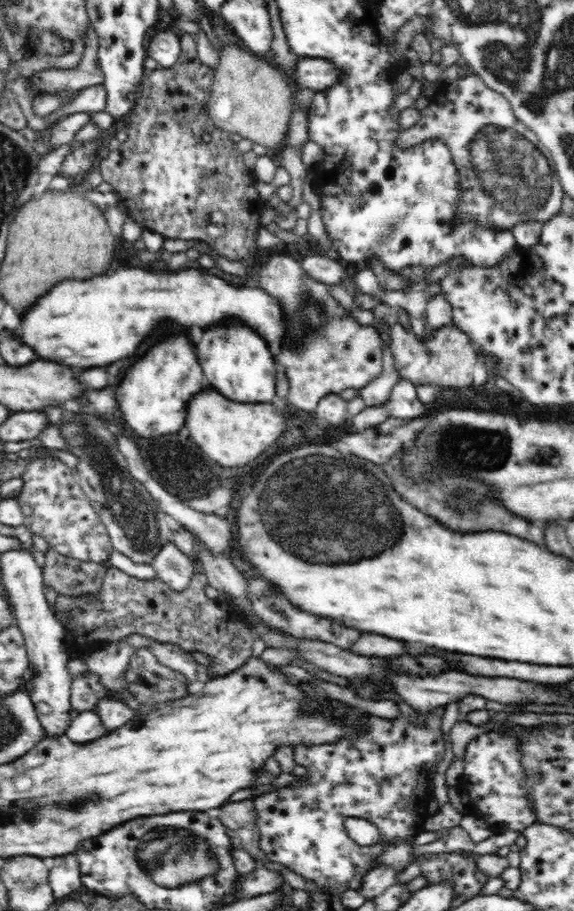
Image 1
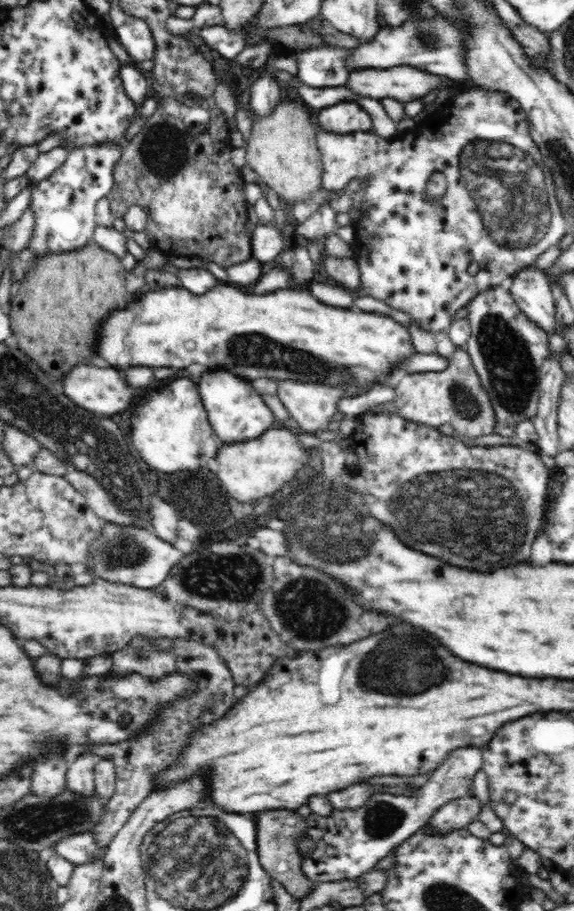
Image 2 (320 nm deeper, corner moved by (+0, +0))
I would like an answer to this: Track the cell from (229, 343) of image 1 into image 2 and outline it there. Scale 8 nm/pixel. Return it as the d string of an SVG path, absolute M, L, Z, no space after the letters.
M207 370L198 380L198 390L211 427L221 442L254 440L278 424L272 410L253 387L252 380L234 376L227 370Z

